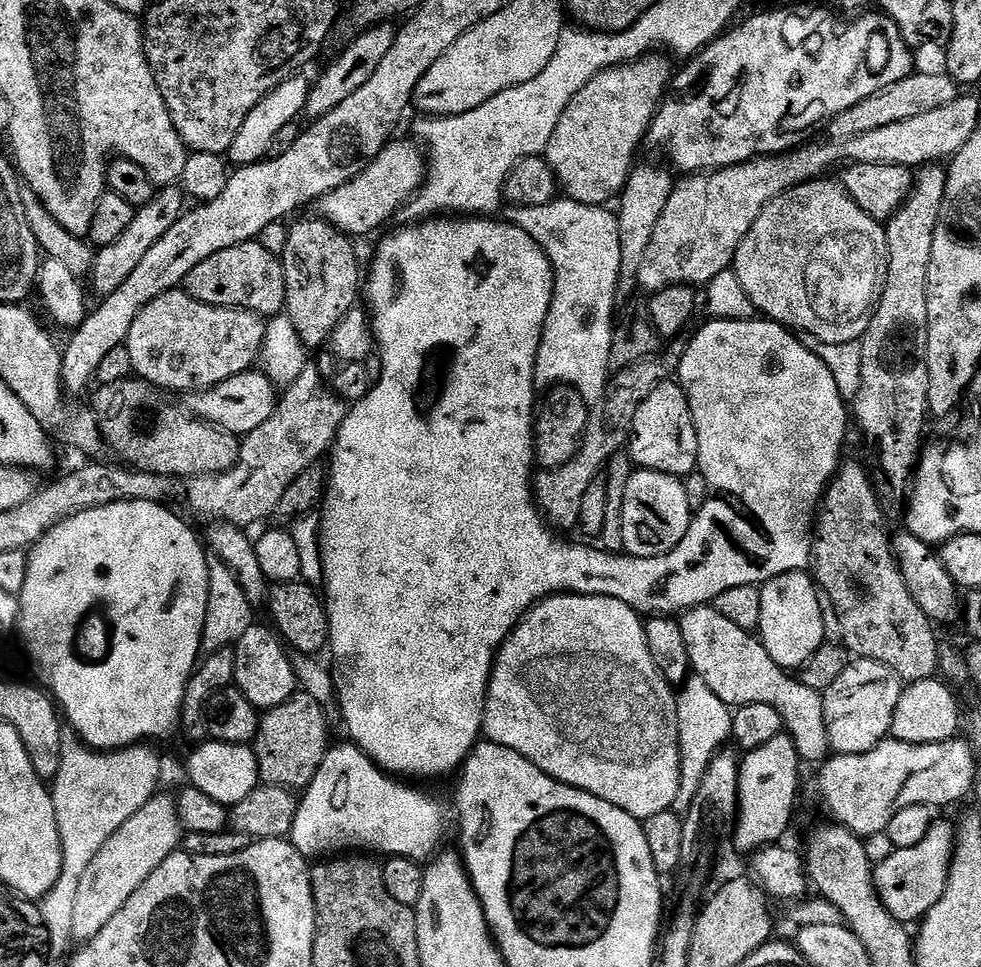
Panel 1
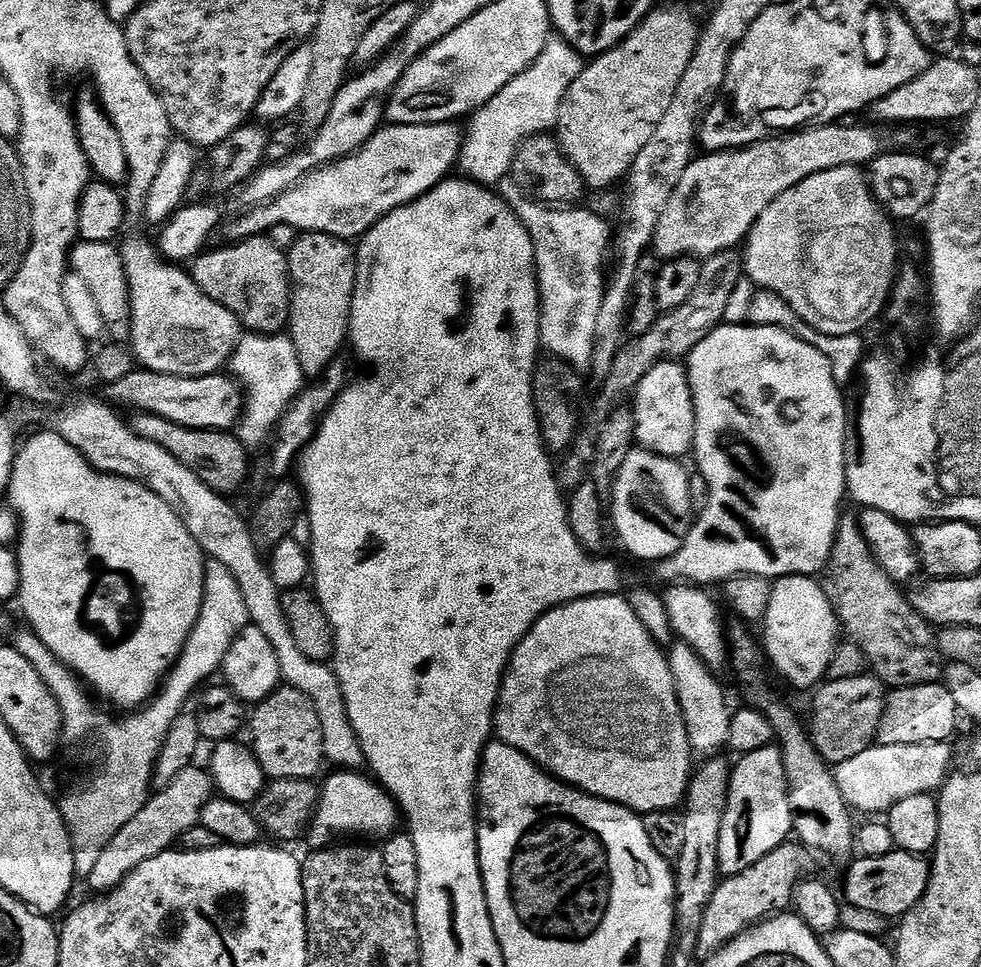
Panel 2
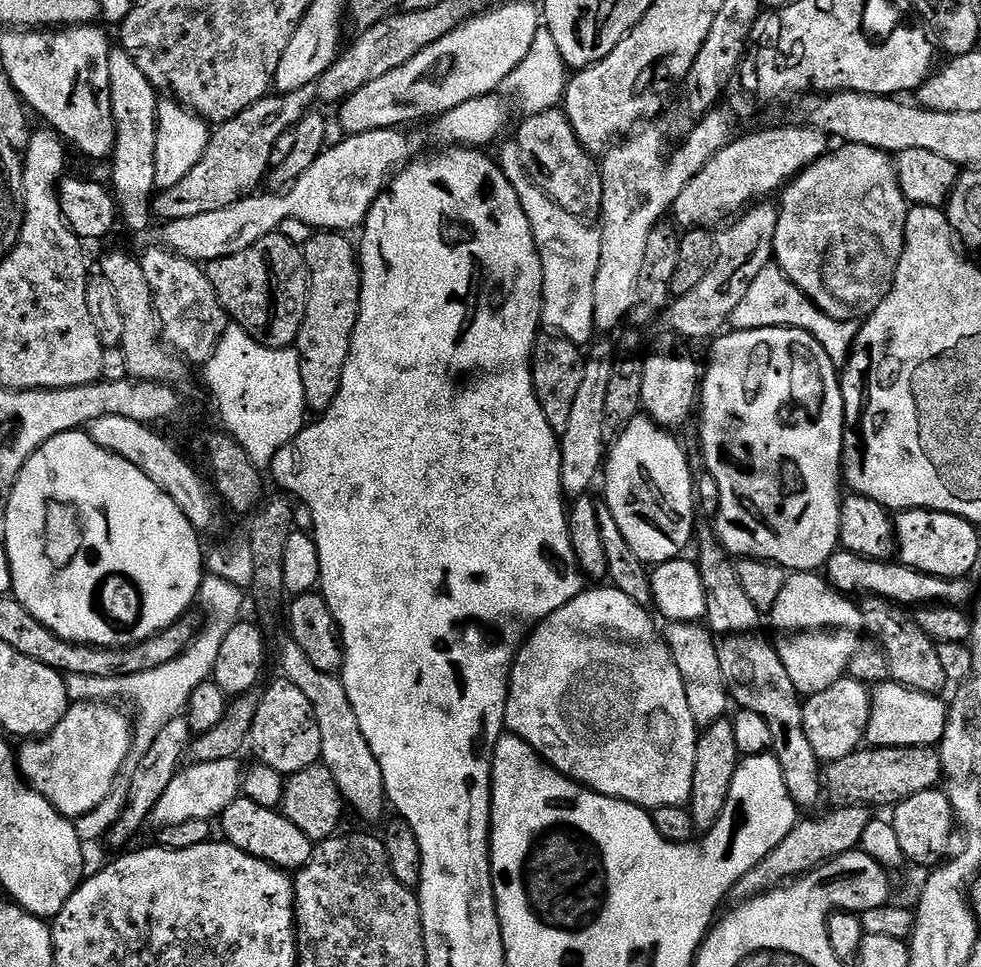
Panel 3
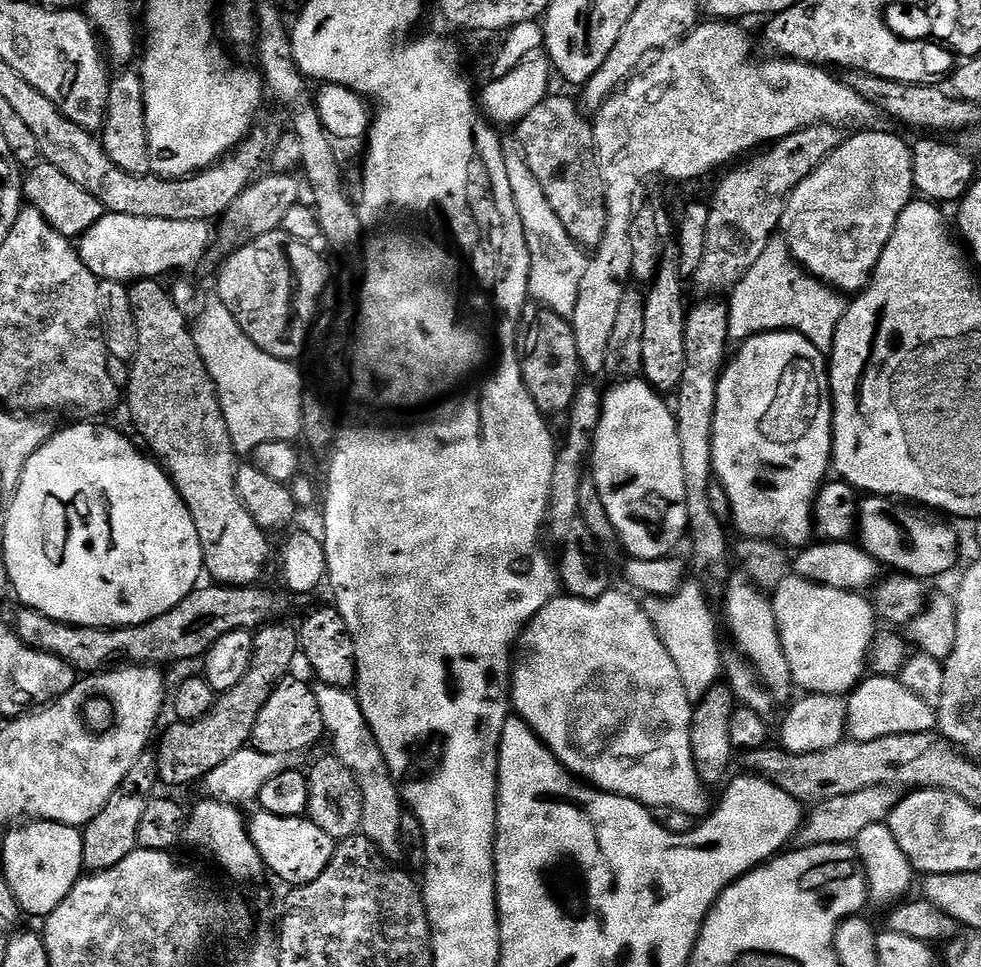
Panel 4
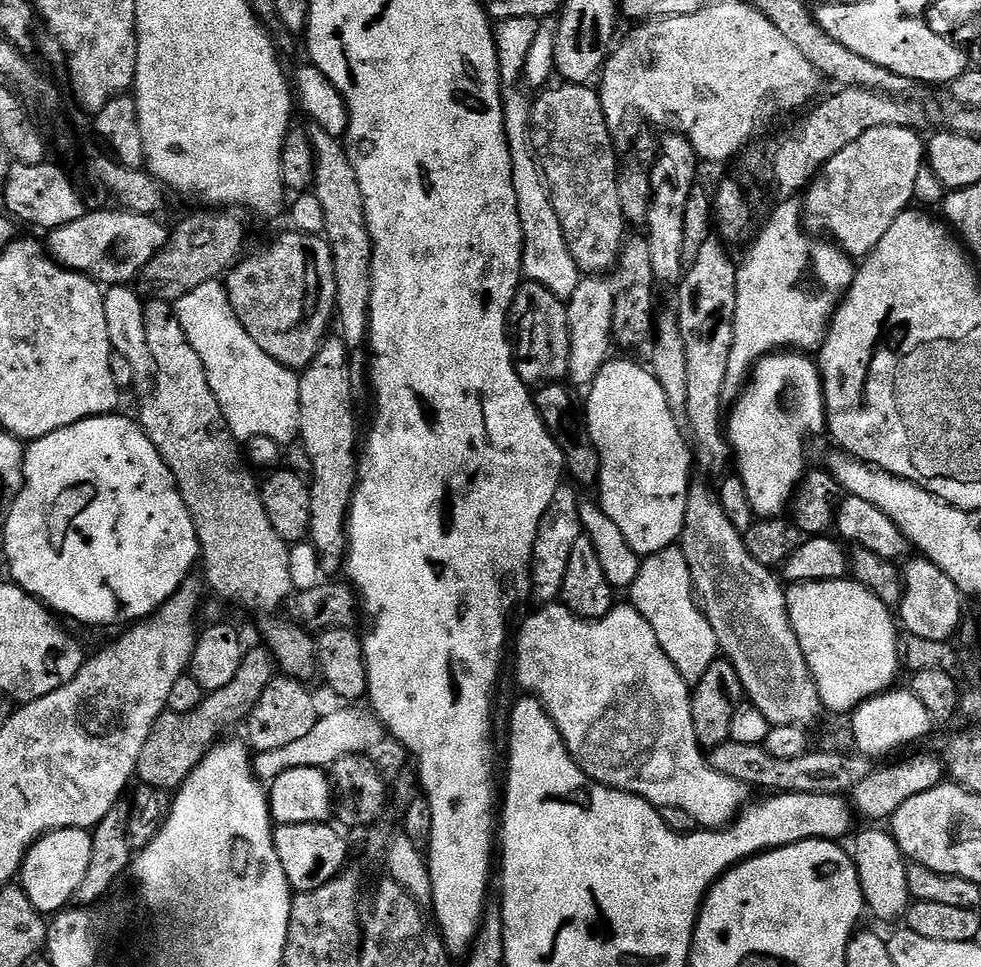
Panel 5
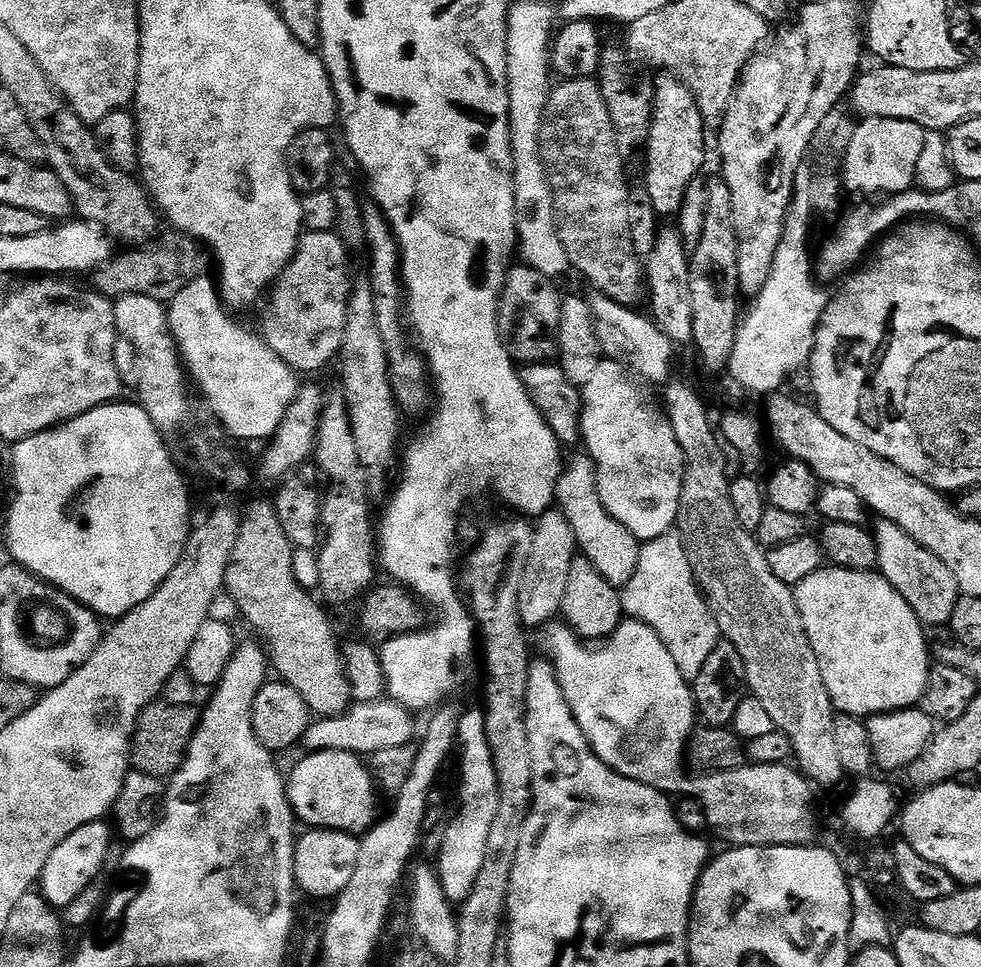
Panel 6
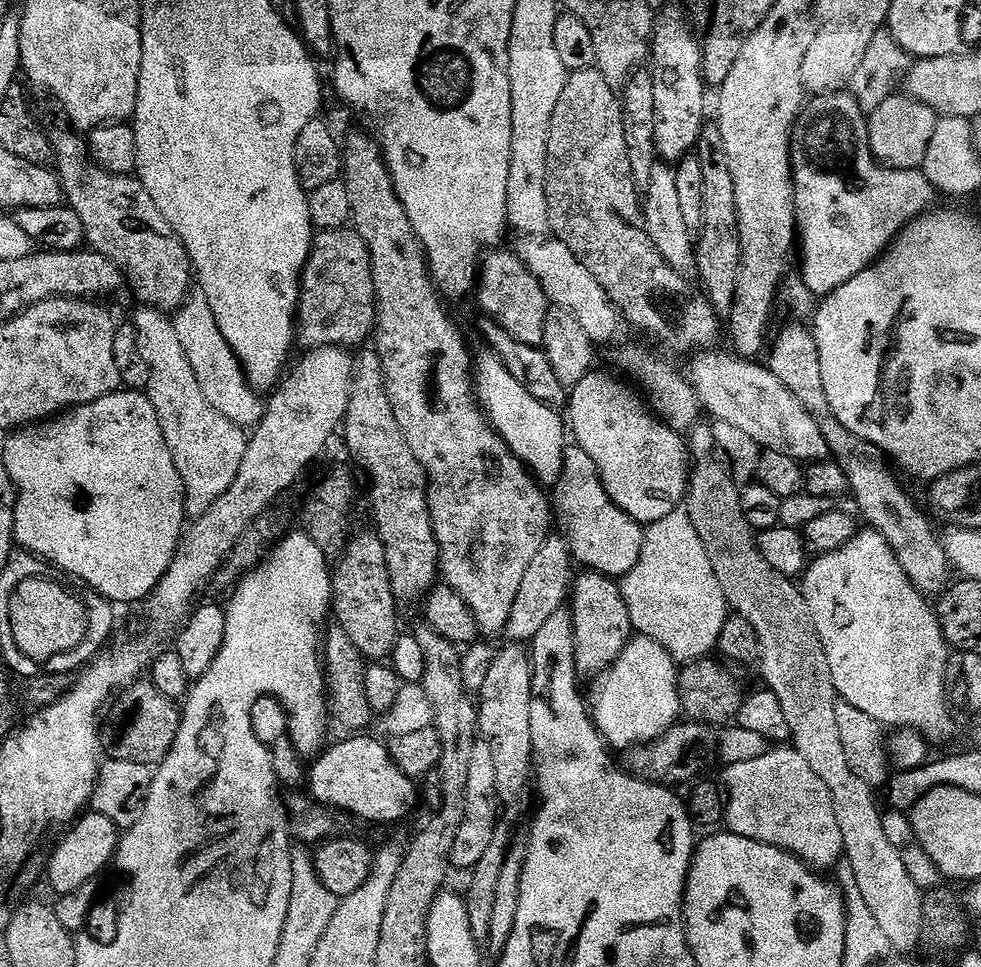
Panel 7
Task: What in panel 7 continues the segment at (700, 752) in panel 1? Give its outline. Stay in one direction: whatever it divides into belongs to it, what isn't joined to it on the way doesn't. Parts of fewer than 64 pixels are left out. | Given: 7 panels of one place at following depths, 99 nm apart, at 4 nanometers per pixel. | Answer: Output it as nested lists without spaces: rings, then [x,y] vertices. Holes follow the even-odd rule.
[[[686,510],[671,512],[666,514],[666,518],[647,525],[642,558],[638,558],[638,566],[634,566],[634,570],[630,570],[630,574],[619,581],[619,585],[622,598],[626,598],[626,610],[630,610],[633,629],[641,637],[658,642],[671,654],[677,665],[685,666],[713,655],[722,634],[722,626],[730,619],[730,609],[726,594],[714,574],[714,566],[710,566],[706,546],[702,546],[702,538],[698,538],[698,530],[694,530],[694,522]],[[696,616],[704,620],[704,624],[692,624]]]

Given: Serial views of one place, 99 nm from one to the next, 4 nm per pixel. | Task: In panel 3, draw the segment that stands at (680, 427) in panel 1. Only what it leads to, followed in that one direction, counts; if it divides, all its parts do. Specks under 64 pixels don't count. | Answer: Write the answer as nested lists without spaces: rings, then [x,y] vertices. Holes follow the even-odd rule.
[[[671,335],[668,336],[664,336],[660,340],[660,348],[664,352],[656,352],[652,357],[647,357],[644,360],[644,369],[642,370],[642,408],[660,428],[677,430],[676,428],[682,427],[691,416],[693,419],[694,413],[697,411],[700,385],[702,383],[702,368],[701,365],[696,365],[696,360],[690,353],[672,352],[676,348],[675,342],[677,343],[677,341]]]

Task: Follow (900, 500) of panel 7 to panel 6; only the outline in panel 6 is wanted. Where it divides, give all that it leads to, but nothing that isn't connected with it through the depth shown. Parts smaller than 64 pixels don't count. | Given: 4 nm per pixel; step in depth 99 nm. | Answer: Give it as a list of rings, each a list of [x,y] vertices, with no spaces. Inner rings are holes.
[[[883,518],[875,521],[874,533],[877,542],[878,571],[892,583],[910,607],[914,610],[920,623],[925,626],[931,624],[951,625],[954,606],[962,595],[954,574],[950,574],[950,566],[938,558],[910,534],[890,520]]]

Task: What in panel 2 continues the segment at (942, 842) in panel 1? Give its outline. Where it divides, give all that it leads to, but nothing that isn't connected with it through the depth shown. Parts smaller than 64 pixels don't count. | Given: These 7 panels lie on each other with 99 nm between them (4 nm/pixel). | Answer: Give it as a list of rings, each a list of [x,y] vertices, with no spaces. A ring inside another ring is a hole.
[[[893,850],[878,857],[856,858],[847,865],[843,899],[865,910],[876,911],[887,918],[905,916],[926,894],[930,864],[923,855]]]

